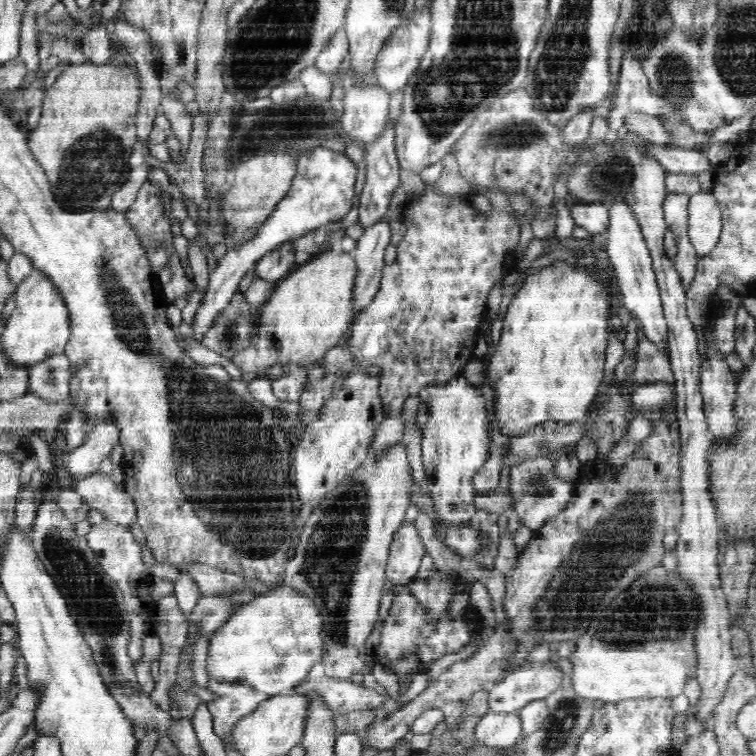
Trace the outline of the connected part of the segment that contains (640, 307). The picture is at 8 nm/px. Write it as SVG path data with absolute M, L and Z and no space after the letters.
M613 199L605 202L611 210L611 222L608 226L606 252L610 258L611 266L617 278L617 286L623 296L624 308L627 308L632 316L641 324L642 332L648 341L656 345L656 348L669 356L668 350L668 322L665 318L660 289L653 270L653 263L648 251L644 236L641 234L640 224L636 216L625 202Z

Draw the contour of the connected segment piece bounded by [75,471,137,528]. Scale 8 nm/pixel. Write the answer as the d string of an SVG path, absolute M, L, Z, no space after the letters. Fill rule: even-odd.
M100 471L75 480L75 490L92 509L100 510L104 518L130 528L136 522L136 507L123 485L116 485L113 478Z

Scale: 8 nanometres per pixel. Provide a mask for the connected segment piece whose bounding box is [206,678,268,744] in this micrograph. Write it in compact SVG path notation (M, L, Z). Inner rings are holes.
M208 680L208 689L216 694L216 700L207 702L208 711L212 715L214 733L224 741L230 740L234 724L244 715L256 710L268 697L248 685L221 684Z

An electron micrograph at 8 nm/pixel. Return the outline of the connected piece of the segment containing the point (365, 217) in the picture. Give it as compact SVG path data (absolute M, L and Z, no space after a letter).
M386 123L384 130L371 143L365 142L366 183L360 198L359 224L364 230L376 225L385 217L392 196L400 184L399 162L395 151L395 125Z

